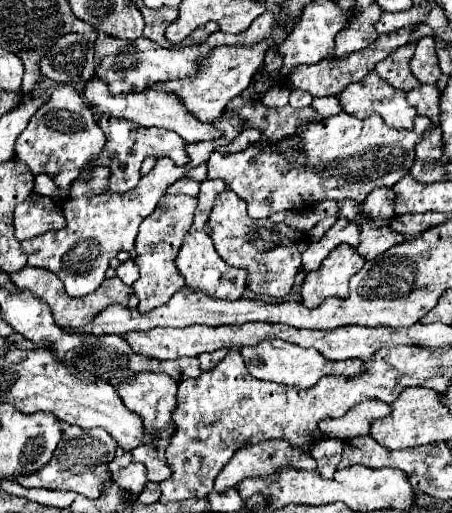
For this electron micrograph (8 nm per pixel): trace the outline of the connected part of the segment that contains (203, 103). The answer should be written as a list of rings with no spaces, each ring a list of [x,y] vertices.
[[[263,43],[255,47],[217,47],[215,51],[211,51],[211,55],[199,59],[200,70],[195,75],[195,79],[175,79],[175,81],[165,81],[165,83],[155,83],[147,89],[169,91],[177,95],[181,103],[185,105],[185,109],[197,119],[201,119],[201,123],[213,123],[215,119],[223,115],[225,105],[233,97],[237,97],[243,89],[247,89],[259,63],[263,63],[263,51],[267,51]]]

